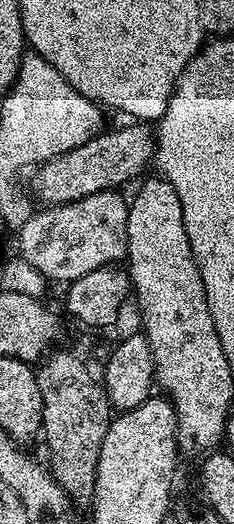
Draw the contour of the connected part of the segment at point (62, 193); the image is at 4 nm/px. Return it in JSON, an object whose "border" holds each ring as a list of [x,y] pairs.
{"border":[[[124,123],[121,129],[109,128],[91,137],[82,147],[74,147],[69,153],[45,161],[32,177],[31,196],[45,206],[66,205],[69,201],[81,201],[86,195],[94,195],[103,189],[119,190],[127,181],[135,182],[147,165],[153,164],[156,155],[156,134],[148,123]]]}

